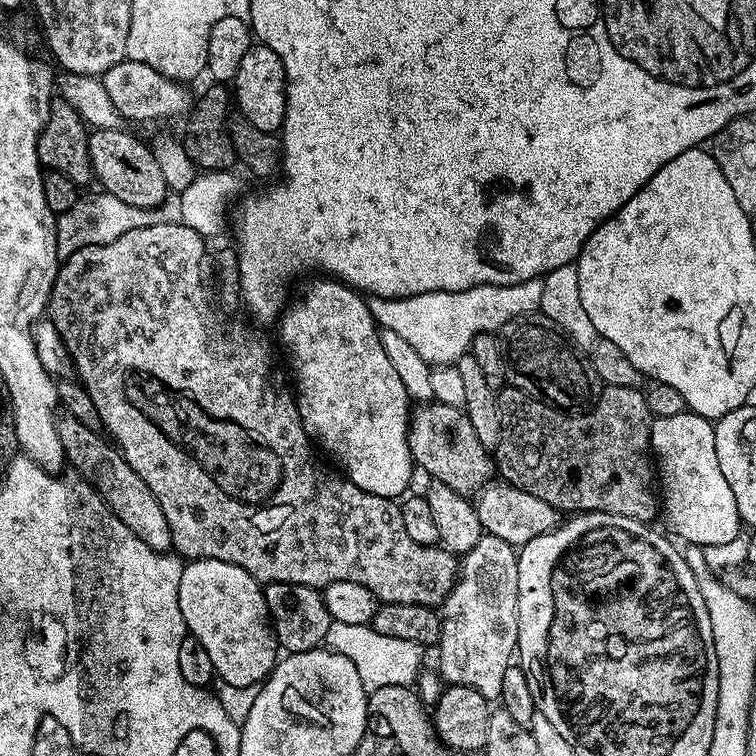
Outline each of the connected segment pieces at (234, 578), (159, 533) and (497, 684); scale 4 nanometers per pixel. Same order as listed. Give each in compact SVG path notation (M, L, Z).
M193 560L185 563L182 570L182 582L178 582L178 606L182 606L184 625L188 627L189 633L194 638L198 638L198 642L202 642L202 647L205 648L206 654L210 654L210 662L214 662L216 676L223 683L230 686L250 686L251 684L260 684L268 679L268 673L276 666L278 645L276 633L272 631L272 622L268 618L268 607L266 606L266 598L264 597L261 581L255 580L250 574L246 574L246 570L242 570L242 566L234 566L230 562L222 562L221 560Z
M69 414L57 415L56 429L58 438L62 438L64 459L77 468L73 469L80 479L85 480L104 499L109 510L128 529L134 530L134 534L138 534L138 538L142 538L150 550L171 553L170 526L166 526L166 514L162 514L158 498L154 498L154 494L150 494L150 486L146 486L146 482L142 482L142 478L130 470L126 458L116 449L116 445L105 439L97 429L87 428L78 418Z
M483 535L474 550L465 553L460 560L456 584L441 607L440 640L437 669L445 683L449 685L470 685L478 690L489 702L500 697L503 675L512 666L516 654L518 620L518 552L513 545L502 542L502 538Z

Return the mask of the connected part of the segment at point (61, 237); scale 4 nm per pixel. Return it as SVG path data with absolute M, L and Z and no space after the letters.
M100 190L97 193L97 196L81 195L70 210L56 216L56 245L62 258L86 246L114 242L114 238L122 238L122 234L130 230L142 230L142 226L178 224L182 218L182 202L176 194L169 194L159 208L139 208L130 206L130 202L122 202L122 198L114 198L114 194L109 192Z

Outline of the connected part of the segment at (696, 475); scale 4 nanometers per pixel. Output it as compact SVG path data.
M687 410L670 418L655 418L652 451L662 489L662 516L672 527L671 535L681 536L686 543L698 544L701 549L738 538L742 532L738 502L734 502L734 490L730 490L722 466L718 466L713 421Z

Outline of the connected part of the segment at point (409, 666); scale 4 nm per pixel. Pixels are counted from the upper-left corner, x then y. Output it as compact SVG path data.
M332 621L328 631L327 647L338 654L346 654L358 669L358 678L369 693L382 686L412 686L417 681L424 663L425 649L414 642L402 642L402 638L389 638L378 634L369 625L350 626L350 622Z

